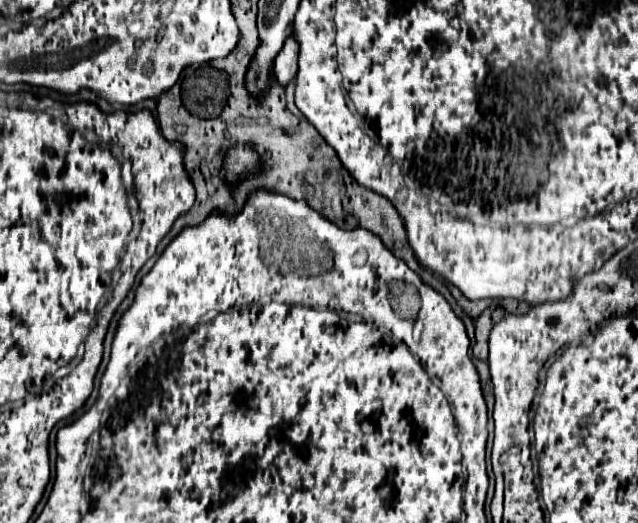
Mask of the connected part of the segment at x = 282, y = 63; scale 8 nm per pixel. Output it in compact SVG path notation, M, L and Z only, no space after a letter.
M290 36L286 40L286 46L280 50L278 60L274 62L274 76L276 76L278 84L282 88L286 88L290 84L290 80L296 78L296 70L298 70L298 44Z

